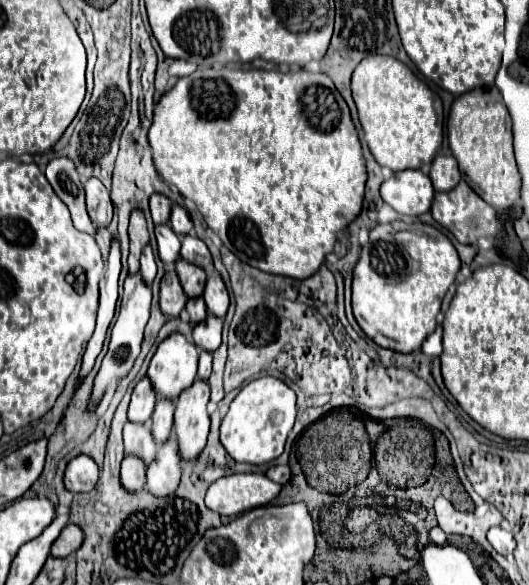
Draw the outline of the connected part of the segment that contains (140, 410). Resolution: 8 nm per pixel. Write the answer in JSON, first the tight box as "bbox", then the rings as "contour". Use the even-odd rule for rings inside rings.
{"bbox":[127,377,155,425],"contour":[[[145,377],[135,385],[127,417],[129,417],[131,423],[143,425],[143,423],[147,423],[151,419],[153,409],[155,409],[155,393],[151,393],[151,383]]]}

